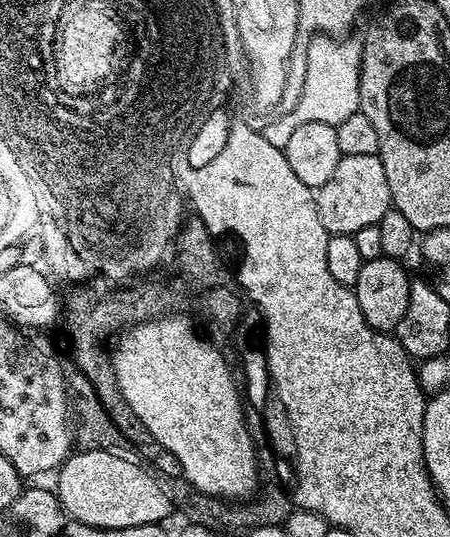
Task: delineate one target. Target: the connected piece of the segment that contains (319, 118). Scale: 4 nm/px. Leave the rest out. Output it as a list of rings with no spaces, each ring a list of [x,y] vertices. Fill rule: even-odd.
[[[318,32],[306,46],[304,57],[304,75],[302,77],[302,96],[300,104],[287,115],[270,124],[261,131],[264,140],[272,144],[272,148],[285,151],[292,132],[300,128],[300,124],[328,124],[338,126],[348,116],[359,113],[360,107],[360,68],[362,67],[362,44],[354,36],[331,36],[326,32]]]

